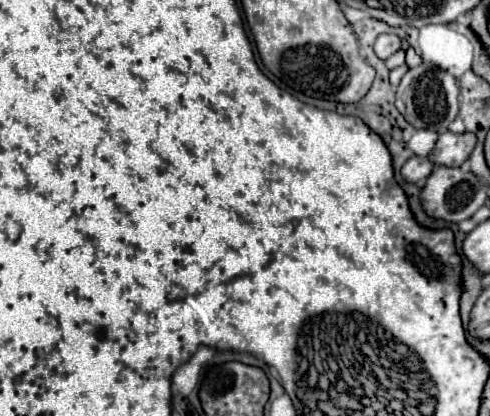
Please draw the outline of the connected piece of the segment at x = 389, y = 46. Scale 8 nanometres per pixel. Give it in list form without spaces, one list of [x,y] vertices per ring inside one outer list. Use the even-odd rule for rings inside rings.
[[[381,34],[375,42],[375,54],[381,60],[387,60],[391,54],[395,54],[401,48],[401,38],[395,34]]]

